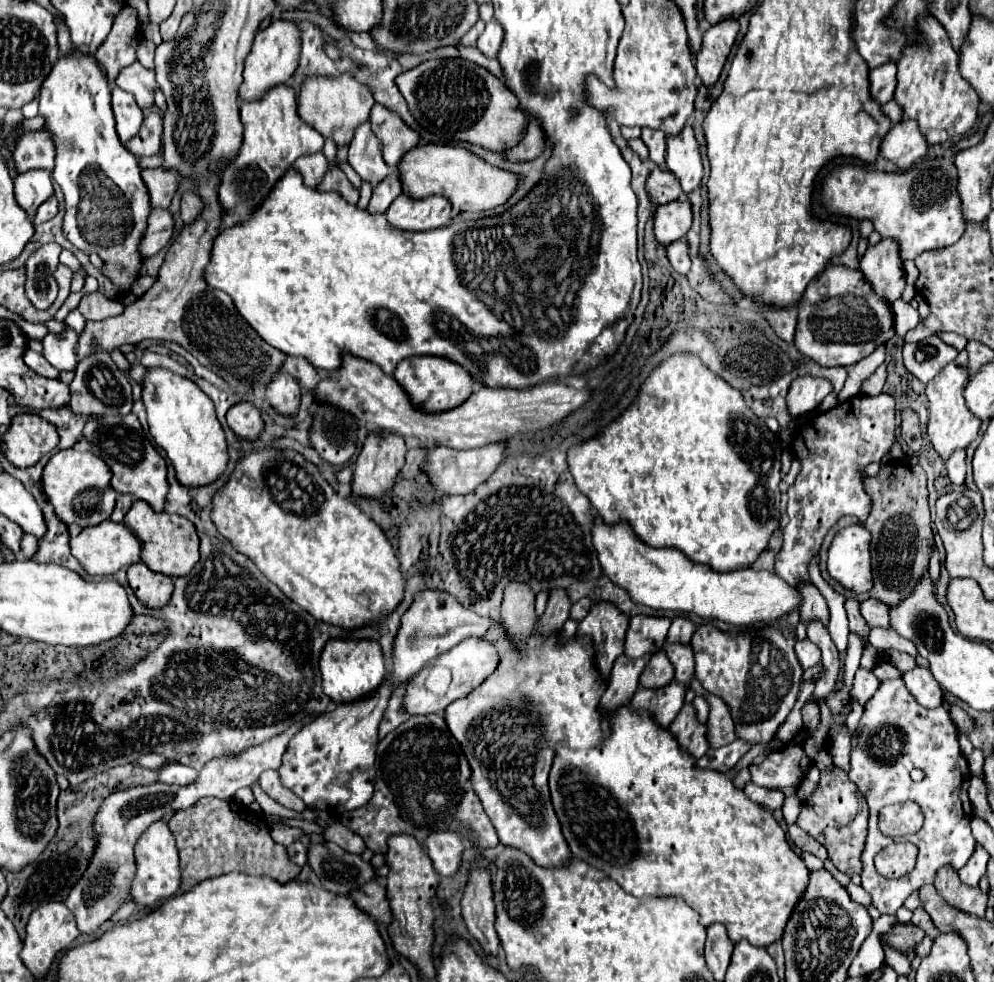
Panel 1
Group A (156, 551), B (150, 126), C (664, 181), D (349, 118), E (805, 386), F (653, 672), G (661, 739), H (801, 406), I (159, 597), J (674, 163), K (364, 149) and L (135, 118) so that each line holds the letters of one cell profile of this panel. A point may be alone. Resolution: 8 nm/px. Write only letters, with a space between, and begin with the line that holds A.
A
B
C
D
E H
F
G
I
J
K
L

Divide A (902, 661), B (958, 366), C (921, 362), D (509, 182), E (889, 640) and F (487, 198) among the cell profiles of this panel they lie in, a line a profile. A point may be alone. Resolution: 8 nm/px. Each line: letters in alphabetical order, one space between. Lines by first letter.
A
B
C
D F
E

